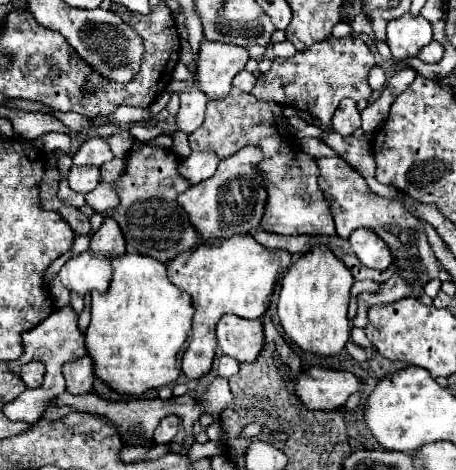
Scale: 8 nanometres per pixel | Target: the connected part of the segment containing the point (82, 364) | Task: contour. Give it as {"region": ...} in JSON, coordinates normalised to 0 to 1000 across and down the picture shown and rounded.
{"region":[[[195,757],[138,774],[151,838],[195,838],[204,830],[204,770]]]}

